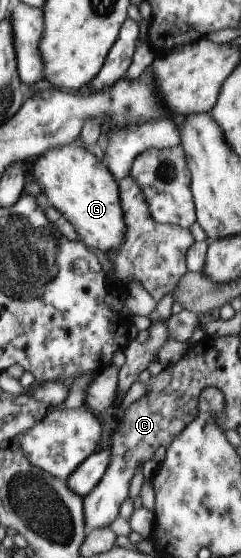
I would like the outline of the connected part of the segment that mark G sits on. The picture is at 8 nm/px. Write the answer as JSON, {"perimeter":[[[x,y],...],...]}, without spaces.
{"perimeter":[[[75,144],[54,147],[31,160],[28,170],[30,180],[38,183],[50,205],[60,211],[87,247],[94,247],[107,254],[120,249],[126,233],[124,209],[120,203],[118,181],[110,169],[84,146]]]}

